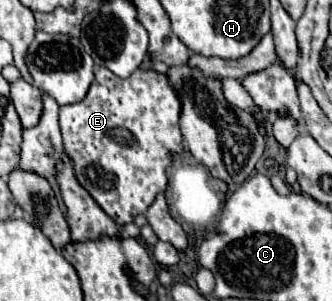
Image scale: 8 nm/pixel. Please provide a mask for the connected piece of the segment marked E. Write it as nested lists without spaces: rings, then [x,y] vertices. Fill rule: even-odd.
[[[100,67],[86,97],[78,103],[60,107],[64,149],[74,161],[76,179],[118,225],[132,223],[134,217],[144,213],[152,205],[156,195],[166,189],[166,167],[170,165],[172,153],[180,153],[182,149],[178,117],[180,101],[168,85],[166,75],[144,69],[136,69],[128,79],[120,79],[110,69]]]

